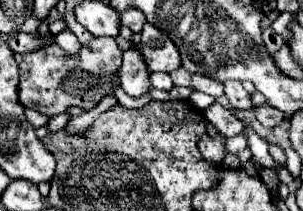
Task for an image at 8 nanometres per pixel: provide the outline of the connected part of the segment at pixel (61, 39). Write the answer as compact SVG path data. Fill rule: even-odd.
M66 28L64 32L60 32L58 36L54 36L54 42L58 44L58 46L62 46L62 50L66 50L66 52L76 52L76 50L80 50L80 42L78 42L78 38Z

